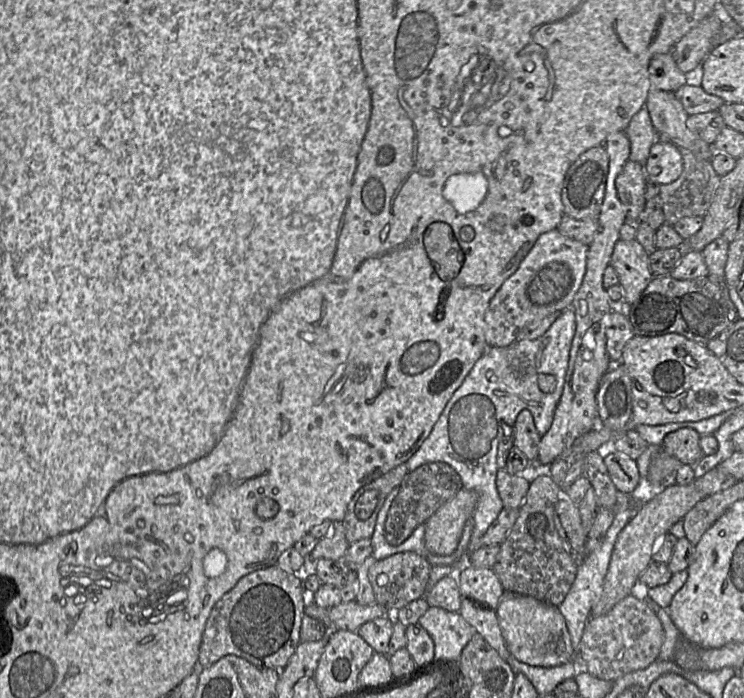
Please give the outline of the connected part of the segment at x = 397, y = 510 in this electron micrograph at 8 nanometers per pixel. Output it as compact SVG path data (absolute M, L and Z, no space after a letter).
M429 462L408 472L399 486L385 521L385 539L392 546L402 544L421 524L424 524L442 505L463 487L455 469L445 462Z

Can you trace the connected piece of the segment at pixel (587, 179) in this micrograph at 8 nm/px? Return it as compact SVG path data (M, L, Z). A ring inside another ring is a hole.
M604 146L582 153L567 170L561 191L564 213L575 219L598 218L604 200L609 171L609 156Z

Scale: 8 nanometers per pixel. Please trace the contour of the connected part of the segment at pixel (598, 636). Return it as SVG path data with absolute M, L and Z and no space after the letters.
M629 595L607 614L588 619L578 647L578 666L597 679L615 681L652 664L659 657L663 642L664 631L656 614L644 601Z

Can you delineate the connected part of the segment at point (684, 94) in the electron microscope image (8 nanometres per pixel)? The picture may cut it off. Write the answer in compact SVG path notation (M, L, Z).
M698 81L680 87L675 95L689 116L718 111L725 104L722 98L707 93Z

